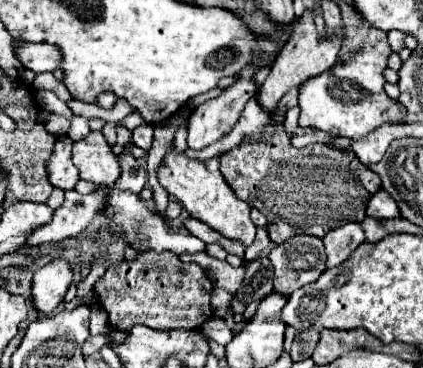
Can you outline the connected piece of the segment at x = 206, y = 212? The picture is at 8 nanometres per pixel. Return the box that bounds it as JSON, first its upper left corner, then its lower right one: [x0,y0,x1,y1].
[156,145,256,247]

